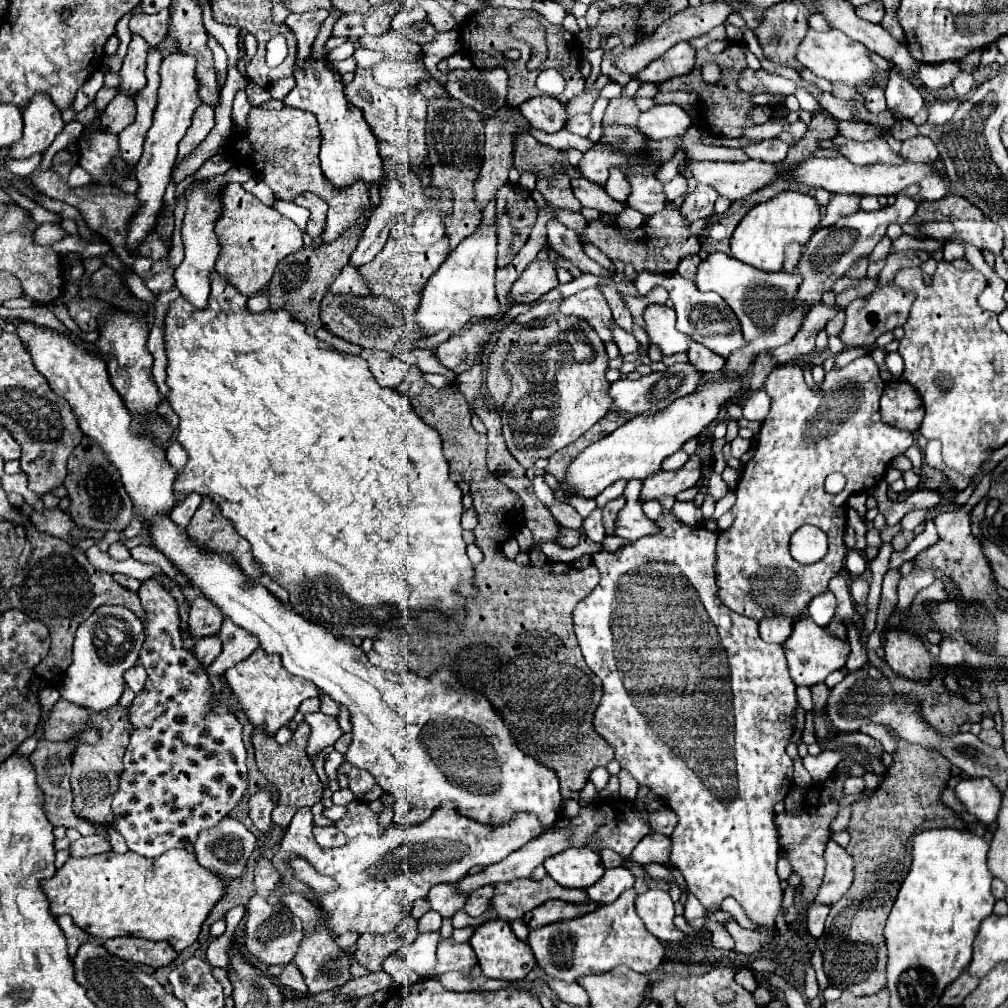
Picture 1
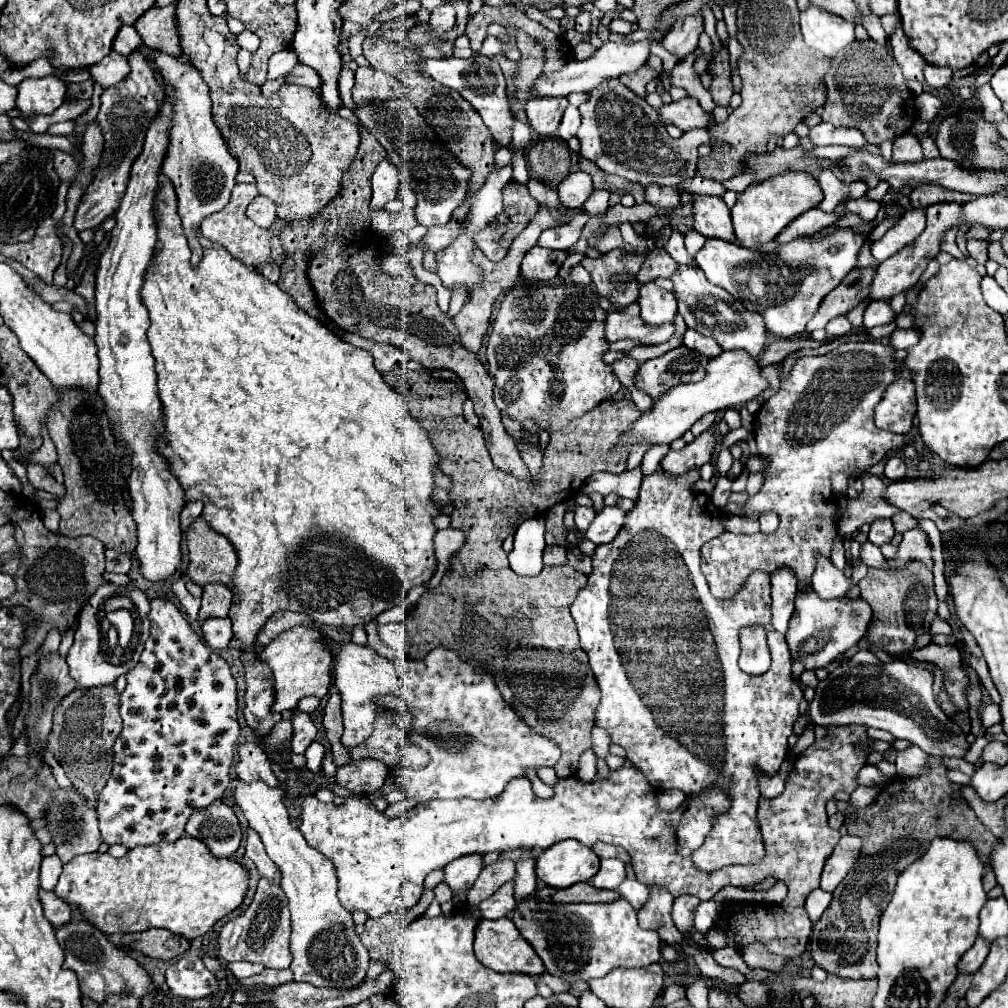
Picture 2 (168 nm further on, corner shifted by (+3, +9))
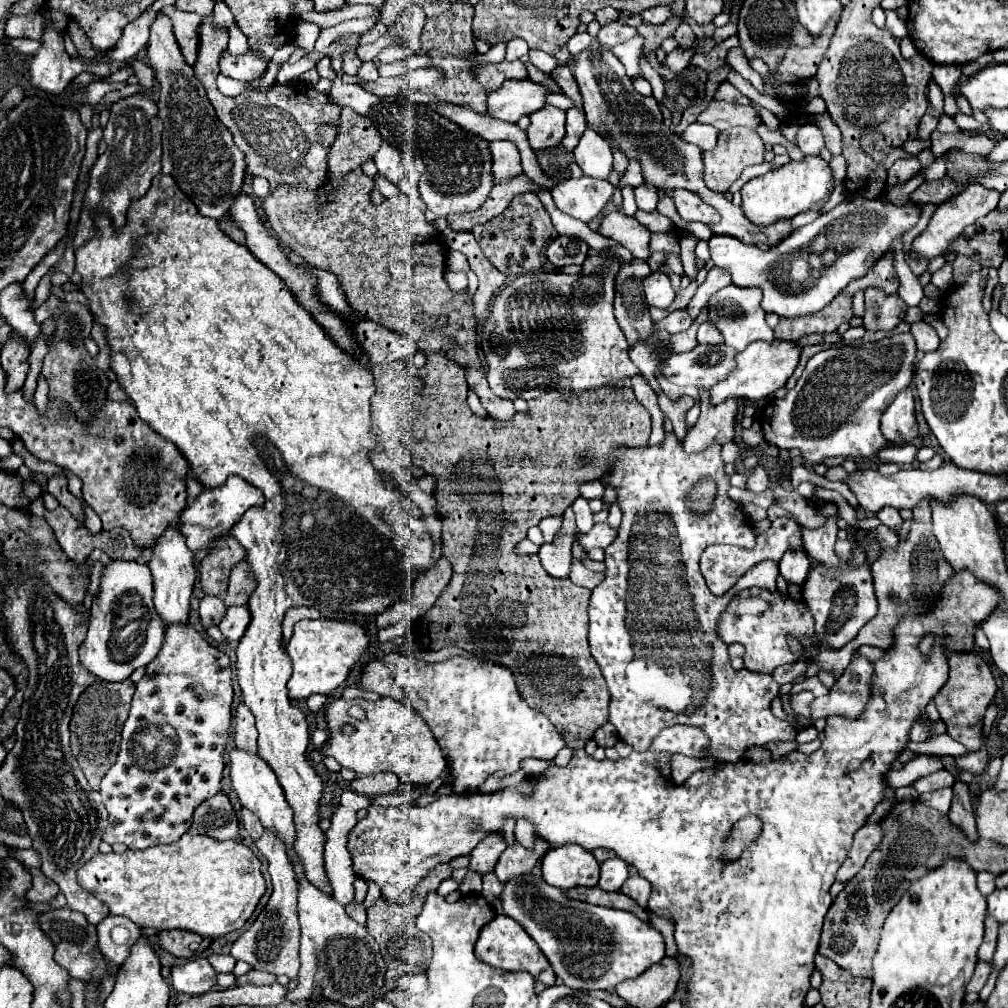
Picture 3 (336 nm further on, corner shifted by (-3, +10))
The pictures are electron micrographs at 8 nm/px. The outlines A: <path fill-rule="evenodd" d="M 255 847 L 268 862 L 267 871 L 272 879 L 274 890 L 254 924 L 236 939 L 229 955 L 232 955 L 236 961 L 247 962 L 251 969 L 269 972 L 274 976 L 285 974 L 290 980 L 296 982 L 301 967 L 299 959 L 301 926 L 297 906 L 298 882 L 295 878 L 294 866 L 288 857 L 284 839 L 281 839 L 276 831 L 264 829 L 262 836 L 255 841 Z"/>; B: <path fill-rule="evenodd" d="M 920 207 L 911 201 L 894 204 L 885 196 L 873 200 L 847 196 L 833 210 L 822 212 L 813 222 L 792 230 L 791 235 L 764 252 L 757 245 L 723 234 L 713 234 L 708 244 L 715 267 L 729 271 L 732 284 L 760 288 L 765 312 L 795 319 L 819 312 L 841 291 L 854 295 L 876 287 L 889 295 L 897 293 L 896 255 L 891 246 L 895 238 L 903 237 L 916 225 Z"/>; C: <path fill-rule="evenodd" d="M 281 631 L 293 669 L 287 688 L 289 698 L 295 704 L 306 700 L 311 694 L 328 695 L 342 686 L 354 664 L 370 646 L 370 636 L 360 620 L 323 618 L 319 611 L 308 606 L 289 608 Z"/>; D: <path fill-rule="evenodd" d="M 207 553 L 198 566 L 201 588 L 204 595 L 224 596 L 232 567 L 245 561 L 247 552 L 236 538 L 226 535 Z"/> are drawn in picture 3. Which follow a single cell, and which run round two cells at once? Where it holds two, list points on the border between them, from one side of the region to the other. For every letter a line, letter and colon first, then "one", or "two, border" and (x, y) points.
A: one
B: two, border (890, 248), (864, 275), (853, 279), (845, 287), (845, 290)
C: two, border (321, 617), (316, 619), (305, 618), (299, 621), (292, 628), (291, 636), (286, 643)
D: one

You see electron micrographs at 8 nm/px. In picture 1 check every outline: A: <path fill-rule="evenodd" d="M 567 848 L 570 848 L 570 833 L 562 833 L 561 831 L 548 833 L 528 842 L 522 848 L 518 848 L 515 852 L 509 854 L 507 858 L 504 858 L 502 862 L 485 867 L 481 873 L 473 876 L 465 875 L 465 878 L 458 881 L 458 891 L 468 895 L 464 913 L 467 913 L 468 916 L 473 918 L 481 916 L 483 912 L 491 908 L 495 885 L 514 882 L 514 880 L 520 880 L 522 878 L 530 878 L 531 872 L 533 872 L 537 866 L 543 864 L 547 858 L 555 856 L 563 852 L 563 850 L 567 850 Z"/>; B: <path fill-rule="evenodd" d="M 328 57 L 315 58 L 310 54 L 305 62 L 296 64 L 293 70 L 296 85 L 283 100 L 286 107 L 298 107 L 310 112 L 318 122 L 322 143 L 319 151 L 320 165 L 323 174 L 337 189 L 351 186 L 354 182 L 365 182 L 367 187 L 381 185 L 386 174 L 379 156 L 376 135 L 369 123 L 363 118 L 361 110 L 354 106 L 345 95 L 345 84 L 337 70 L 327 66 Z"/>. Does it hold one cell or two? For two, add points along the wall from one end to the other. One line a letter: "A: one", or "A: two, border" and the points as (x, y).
A: two, border (494, 885), (488, 884), (474, 889), (467, 894)
B: one

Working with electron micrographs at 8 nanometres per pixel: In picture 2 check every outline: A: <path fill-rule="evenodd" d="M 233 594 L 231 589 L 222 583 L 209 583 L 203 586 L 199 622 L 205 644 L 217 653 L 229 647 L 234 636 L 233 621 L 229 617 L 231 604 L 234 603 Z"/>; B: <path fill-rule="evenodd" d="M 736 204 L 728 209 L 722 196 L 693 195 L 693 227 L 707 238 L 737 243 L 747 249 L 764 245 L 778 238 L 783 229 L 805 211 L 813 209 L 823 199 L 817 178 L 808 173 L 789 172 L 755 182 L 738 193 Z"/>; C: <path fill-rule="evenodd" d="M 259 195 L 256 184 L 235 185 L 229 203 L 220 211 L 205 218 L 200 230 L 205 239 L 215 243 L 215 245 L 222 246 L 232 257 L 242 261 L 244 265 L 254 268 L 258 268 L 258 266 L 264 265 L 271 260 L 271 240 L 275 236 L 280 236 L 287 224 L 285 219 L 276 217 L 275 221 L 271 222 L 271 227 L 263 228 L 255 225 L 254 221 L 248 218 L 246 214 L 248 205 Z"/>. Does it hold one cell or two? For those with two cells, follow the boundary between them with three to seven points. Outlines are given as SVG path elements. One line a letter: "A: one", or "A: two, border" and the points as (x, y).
A: two, border (228, 617), (210, 617), (200, 622)
B: two, border (731, 209), (730, 222), (735, 241)
C: one

